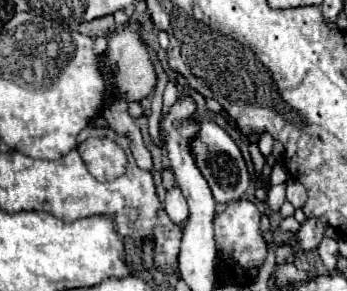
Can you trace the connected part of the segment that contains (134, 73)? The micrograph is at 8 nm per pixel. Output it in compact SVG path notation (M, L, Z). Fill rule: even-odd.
M130 22L124 30L118 30L110 36L108 40L108 60L110 66L116 68L114 76L116 76L116 94L120 98L124 98L126 102L140 102L144 100L156 84L156 74L154 74L154 66L150 62L148 56L148 48L140 42L140 28L136 22Z

